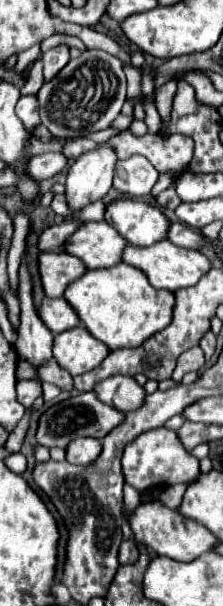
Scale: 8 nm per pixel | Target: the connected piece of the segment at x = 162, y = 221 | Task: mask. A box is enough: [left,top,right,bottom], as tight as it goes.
[106,199,168,247]

